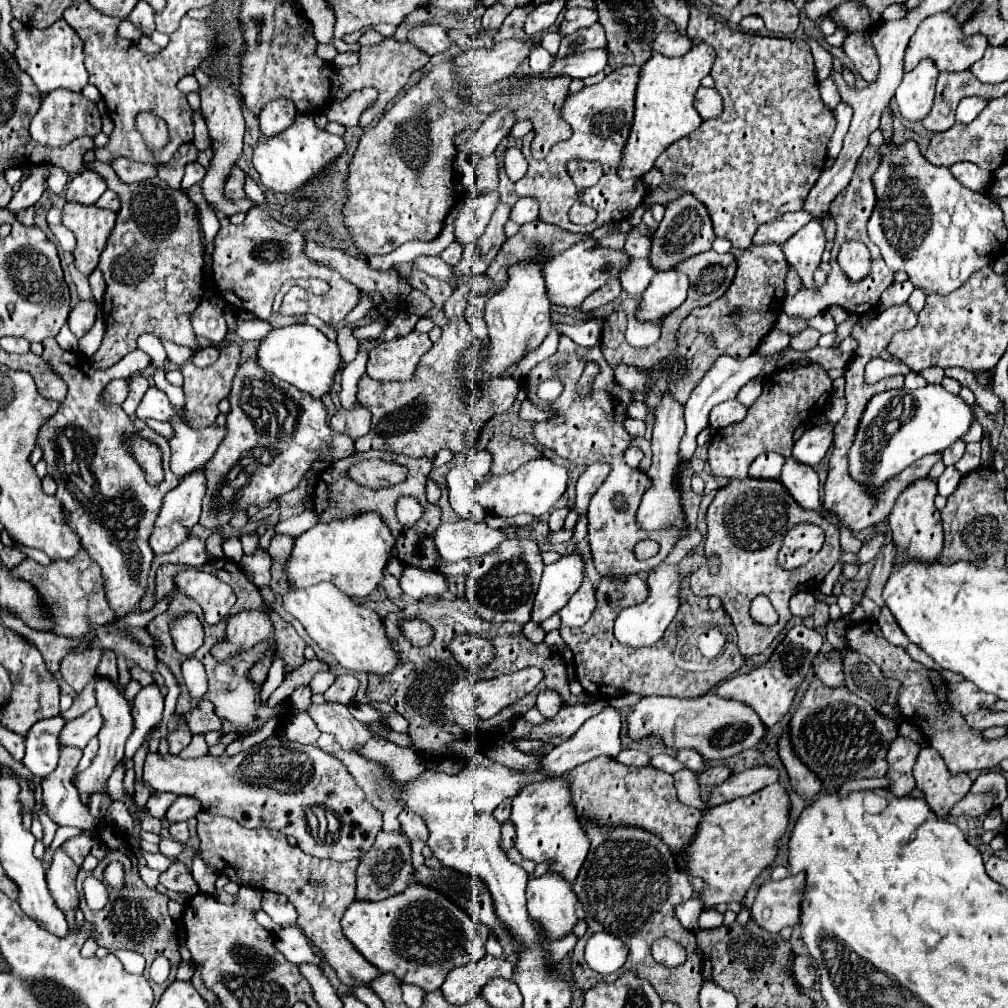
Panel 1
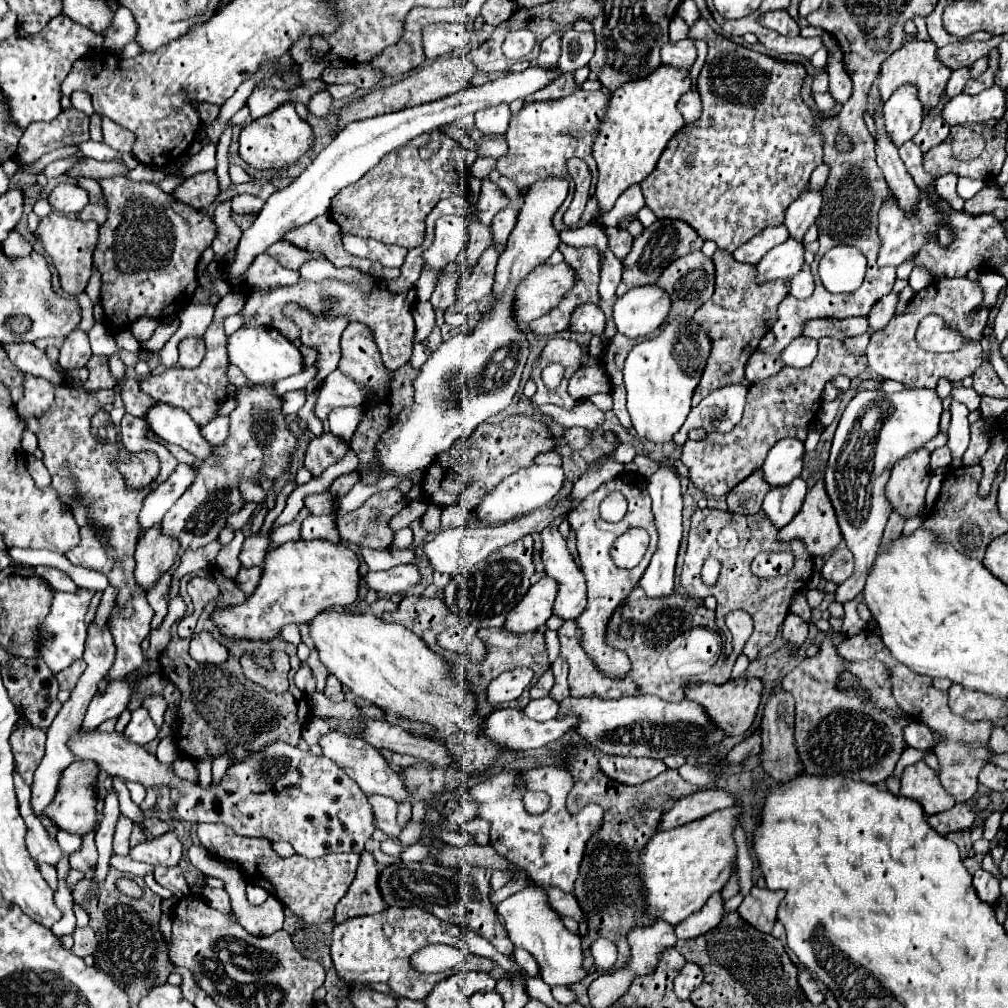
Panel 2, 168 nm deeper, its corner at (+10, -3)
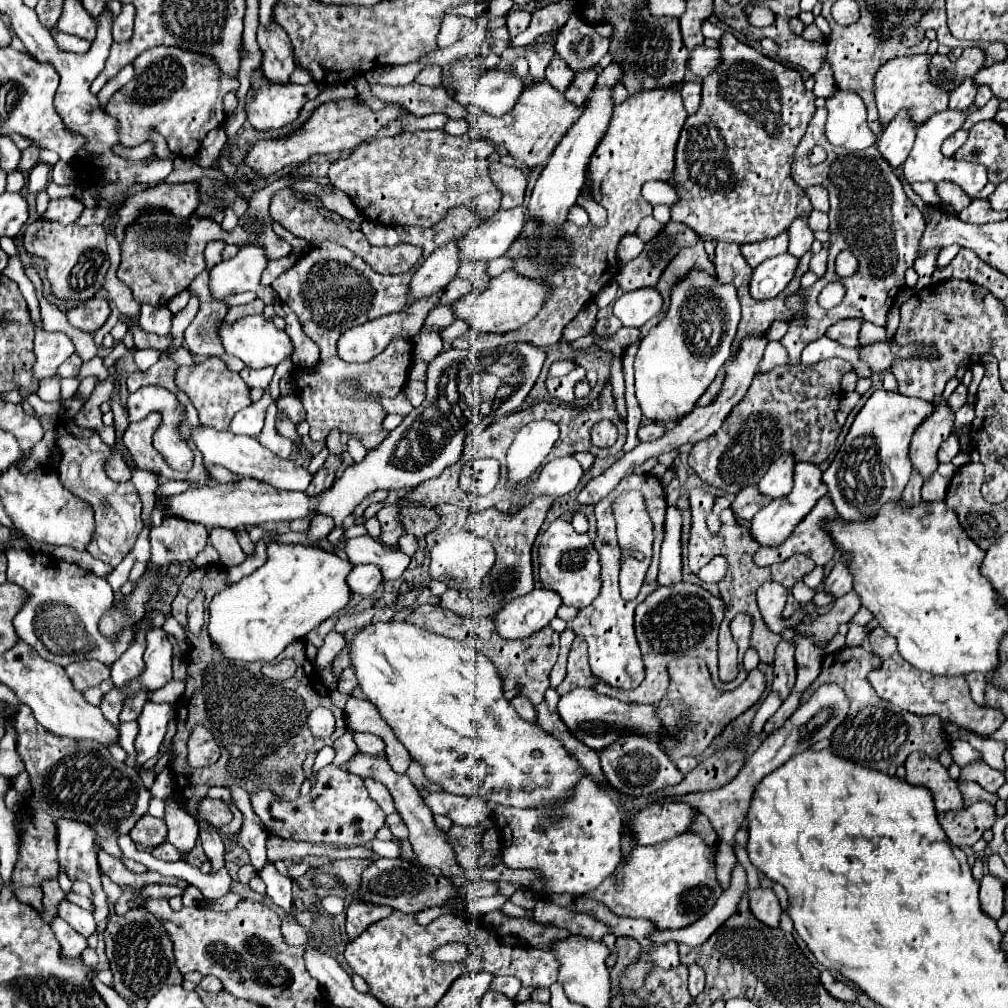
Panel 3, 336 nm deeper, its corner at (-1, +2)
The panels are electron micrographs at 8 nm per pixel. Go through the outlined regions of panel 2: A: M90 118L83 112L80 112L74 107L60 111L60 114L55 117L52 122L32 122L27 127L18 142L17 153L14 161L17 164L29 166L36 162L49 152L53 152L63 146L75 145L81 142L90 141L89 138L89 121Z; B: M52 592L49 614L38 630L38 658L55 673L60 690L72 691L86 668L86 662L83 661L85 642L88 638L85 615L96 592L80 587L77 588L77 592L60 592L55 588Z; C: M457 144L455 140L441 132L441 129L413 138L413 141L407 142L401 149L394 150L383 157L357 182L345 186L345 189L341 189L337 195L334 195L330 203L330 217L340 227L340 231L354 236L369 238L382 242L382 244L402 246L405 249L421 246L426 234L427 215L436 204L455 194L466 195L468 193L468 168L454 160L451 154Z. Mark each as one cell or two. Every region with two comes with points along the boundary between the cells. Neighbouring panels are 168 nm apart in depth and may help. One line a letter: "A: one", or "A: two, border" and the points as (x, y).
A: one
B: two, border (82, 659), (75, 660), (56, 675)
C: one

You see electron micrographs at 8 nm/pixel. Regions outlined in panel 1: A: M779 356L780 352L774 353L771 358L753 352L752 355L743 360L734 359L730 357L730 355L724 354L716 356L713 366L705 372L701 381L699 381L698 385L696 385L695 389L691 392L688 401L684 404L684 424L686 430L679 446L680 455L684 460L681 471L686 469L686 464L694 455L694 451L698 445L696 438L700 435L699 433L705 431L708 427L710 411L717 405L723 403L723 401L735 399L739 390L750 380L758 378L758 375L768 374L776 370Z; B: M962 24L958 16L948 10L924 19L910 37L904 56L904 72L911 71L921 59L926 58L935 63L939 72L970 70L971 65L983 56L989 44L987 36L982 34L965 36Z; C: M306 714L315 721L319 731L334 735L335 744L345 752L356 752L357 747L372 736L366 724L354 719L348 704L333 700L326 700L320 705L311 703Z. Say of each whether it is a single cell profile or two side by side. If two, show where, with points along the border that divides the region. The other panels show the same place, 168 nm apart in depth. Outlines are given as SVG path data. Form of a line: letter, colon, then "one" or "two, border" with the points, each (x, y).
A: one
B: one
C: one

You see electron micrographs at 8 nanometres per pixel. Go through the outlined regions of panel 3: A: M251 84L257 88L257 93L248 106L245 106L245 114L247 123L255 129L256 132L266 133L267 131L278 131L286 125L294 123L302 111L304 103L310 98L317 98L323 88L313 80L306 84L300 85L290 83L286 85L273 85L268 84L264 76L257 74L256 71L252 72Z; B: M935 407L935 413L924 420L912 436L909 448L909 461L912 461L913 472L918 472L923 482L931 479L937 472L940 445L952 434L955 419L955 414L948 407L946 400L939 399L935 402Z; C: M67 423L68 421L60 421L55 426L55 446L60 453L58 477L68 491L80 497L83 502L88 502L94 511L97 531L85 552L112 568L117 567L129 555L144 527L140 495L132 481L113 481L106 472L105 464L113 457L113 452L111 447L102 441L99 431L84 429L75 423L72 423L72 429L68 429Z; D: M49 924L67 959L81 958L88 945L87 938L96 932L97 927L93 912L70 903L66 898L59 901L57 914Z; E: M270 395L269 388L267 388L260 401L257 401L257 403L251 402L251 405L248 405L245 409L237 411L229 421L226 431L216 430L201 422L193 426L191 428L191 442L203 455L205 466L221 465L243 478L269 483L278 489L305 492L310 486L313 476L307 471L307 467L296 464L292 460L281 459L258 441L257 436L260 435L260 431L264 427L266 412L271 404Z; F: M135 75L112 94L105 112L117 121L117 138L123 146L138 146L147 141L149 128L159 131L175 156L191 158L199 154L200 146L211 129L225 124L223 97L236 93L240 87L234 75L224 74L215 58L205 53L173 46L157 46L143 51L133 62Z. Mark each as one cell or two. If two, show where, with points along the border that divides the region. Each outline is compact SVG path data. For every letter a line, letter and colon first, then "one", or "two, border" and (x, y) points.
A: one
B: one
C: one
D: two, border (56, 914), (72, 926), (87, 937)
E: two, border (226, 430), (241, 434), (256, 437)
F: one

